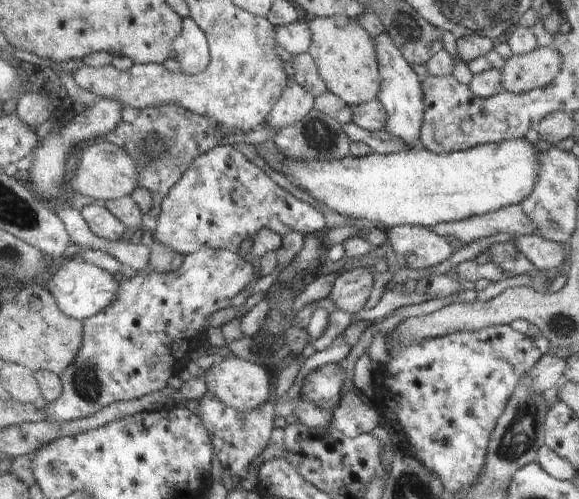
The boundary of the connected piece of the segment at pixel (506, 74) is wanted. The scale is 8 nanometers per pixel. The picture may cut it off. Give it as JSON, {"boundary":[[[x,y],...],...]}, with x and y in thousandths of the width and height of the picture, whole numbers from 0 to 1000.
{"boundary":[[[927,94],[910,110],[886,110],[864,144],[869,184],[898,190],[948,170],[967,140],[972,118],[948,94]]]}

